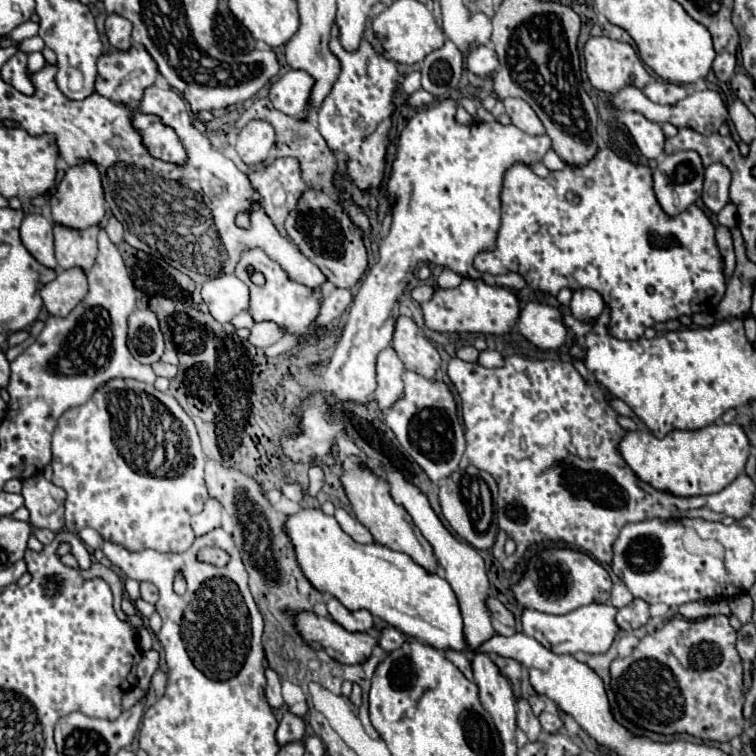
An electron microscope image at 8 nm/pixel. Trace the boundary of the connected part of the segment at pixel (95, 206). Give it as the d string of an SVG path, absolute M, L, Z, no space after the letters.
M87 161L83 165L69 167L57 187L57 193L51 197L49 203L53 211L53 221L59 225L71 229L87 229L91 225L99 225L99 221L105 215L105 195L103 195L103 185L101 185L97 165Z

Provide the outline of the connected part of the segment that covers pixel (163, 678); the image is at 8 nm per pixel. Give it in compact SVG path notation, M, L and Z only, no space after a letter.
M159 669L159 671L151 677L151 689L155 691L155 695L157 695L157 697L161 697L161 695L163 695L163 691L165 691L165 685L167 685L167 675Z

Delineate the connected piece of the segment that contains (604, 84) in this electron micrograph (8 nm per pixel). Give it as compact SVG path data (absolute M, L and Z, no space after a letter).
M589 37L583 47L583 57L585 57L585 71L591 85L603 93L617 93L625 85L635 85L643 89L651 79L641 59L637 57L635 49L629 43L621 43L609 37Z

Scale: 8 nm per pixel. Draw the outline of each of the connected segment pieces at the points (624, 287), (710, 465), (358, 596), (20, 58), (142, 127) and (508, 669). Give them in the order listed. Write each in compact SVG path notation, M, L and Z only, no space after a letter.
M601 149L591 163L587 163L585 167L571 167L567 165L563 171L553 171L549 173L549 177L541 179L537 177L531 167L517 163L511 169L507 169L505 173L505 181L503 181L503 191L501 191L501 229L499 229L499 237L497 237L497 247L495 251L483 251L475 257L475 269L481 273L491 273L491 275L503 275L503 273L511 273L517 271L519 275L525 277L527 285L533 291L543 291L549 295L557 295L559 289L567 287L571 291L575 291L577 287L581 289L595 289L605 305L611 311L611 321L609 321L609 335L617 337L617 339L639 339L643 335L643 327L651 327L659 321L667 321L667 319L677 319L681 315L695 315L701 311L709 311L713 307L717 307L717 303L721 301L726 291L726 277L723 273L723 259L719 255L719 249L715 245L715 229L709 221L709 217L697 207L691 205L689 209L685 209L683 213L679 213L677 217L667 217L665 211L661 209L661 205L655 199L653 193L653 177L651 177L651 169L643 167L643 165L633 165L631 161L625 161L621 157L617 157L611 149Z
M713 423L695 431L679 431L657 439L649 431L627 431L619 443L619 451L635 475L655 489L671 491L677 497L709 495L725 489L739 473L743 473L749 457L749 439L737 423Z
M303 509L295 515L291 515L287 521L287 533L295 545L297 561L301 565L305 577L321 593L331 593L351 611L367 609L371 615L381 617L383 621L387 621L389 625L399 629L403 635L419 639L425 645L431 645L433 649L467 651L459 601L457 601L451 585L443 577L439 577L437 573L429 573L421 565L417 565L409 555L399 553L399 551L391 551L385 545L379 545L379 543L361 545L361 543L353 541L339 527L339 523L333 517L321 513L321 509Z
M17 51L1 69L1 77L3 81L7 81L9 85L13 85L15 89L19 89L25 95L31 95L35 89L27 77L27 53Z
M135 113L133 125L141 131L143 143L147 145L147 149L153 157L169 161L169 163L177 163L177 165L181 165L187 159L187 153L179 141L177 133L171 127L163 125L159 121L159 117Z
M493 655L491 657L495 661L495 665L499 667L499 673L505 675L509 681L511 681L511 687L513 687L513 695L515 695L515 701L521 699L521 691L519 691L519 679L521 679L521 665L513 659L505 659L505 657L499 657L499 655Z

